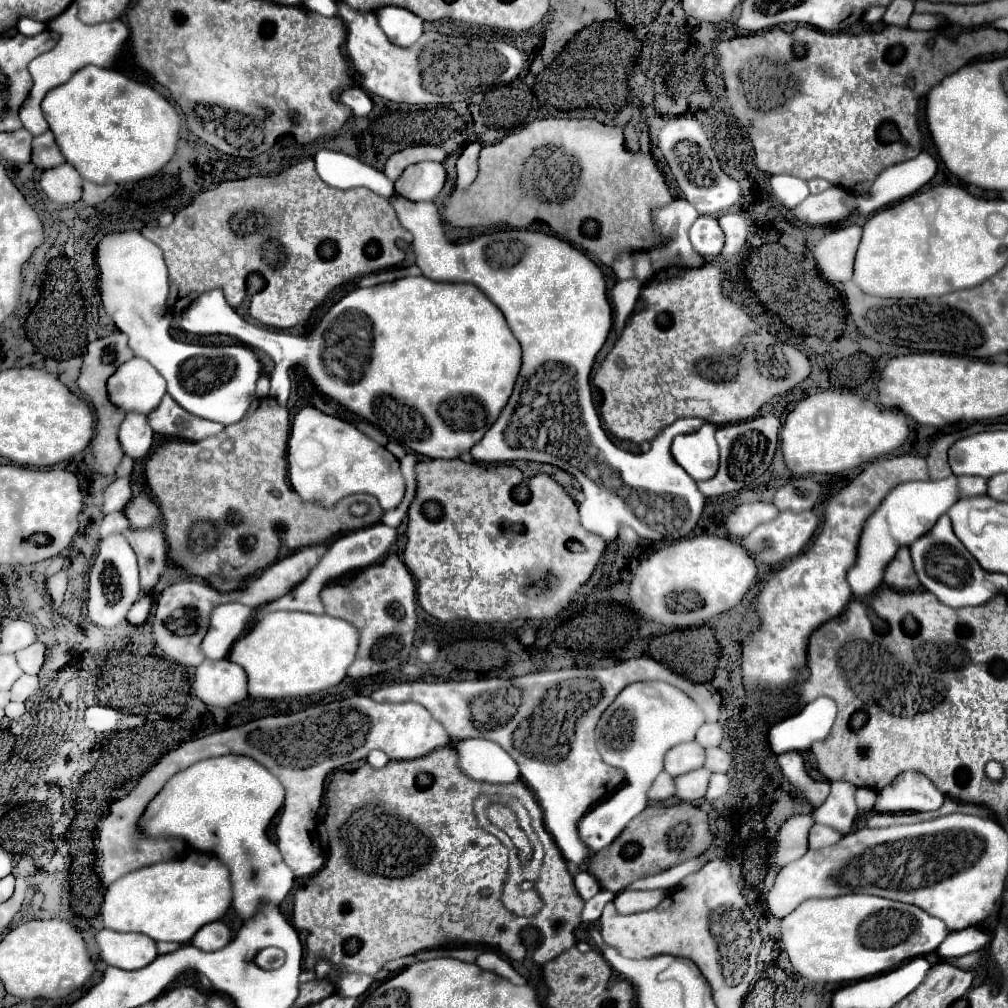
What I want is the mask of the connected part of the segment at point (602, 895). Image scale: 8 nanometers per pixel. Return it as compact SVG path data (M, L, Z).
M599 891L593 899L585 901L585 909L583 909L583 923L595 923L601 917L603 907L607 905L607 901L613 901L615 893L611 891Z

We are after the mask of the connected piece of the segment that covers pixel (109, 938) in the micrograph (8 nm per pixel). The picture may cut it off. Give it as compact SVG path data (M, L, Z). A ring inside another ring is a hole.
M103 929L95 935L95 939L101 949L101 959L107 965L119 969L141 969L159 955L157 943L141 933L119 933Z

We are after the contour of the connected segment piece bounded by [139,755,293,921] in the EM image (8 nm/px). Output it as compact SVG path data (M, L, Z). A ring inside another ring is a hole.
M247 755L211 757L173 775L159 797L149 803L139 827L153 837L183 837L193 849L221 859L231 871L233 907L247 921L255 917L261 903L281 905L293 887L291 869L267 837L267 827L283 799L285 789L279 779L255 759Z

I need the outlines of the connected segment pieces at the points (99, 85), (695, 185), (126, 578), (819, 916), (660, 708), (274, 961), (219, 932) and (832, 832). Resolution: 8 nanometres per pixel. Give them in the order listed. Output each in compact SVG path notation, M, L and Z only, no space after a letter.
M87 65L65 85L51 89L41 107L67 163L71 163L81 177L91 183L131 183L153 177L171 161L177 151L181 117L175 107L153 87L137 83L119 71Z
M675 117L671 119L655 137L657 149L667 159L671 173L677 179L677 185L685 193L685 199L695 205L699 215L717 215L719 211L725 211L727 207L735 205L741 197L741 185L723 173L717 153L713 151L711 141L707 139L705 127L691 117Z
M113 533L99 543L99 553L89 573L89 601L87 601L89 621L99 627L111 629L125 619L127 611L139 597L141 589L139 589L139 571L135 553L131 545L127 545L127 539L121 533Z
M875 895L807 899L781 921L781 939L793 967L813 983L861 981L935 951L949 935L943 921L923 909Z
M641 681L627 685L605 709L595 729L595 739L605 763L621 767L627 773L627 781L651 785L663 771L665 753L679 743L693 741L703 723L705 713L687 693L663 681Z
M267 947L259 951L255 957L255 963L263 969L279 969L283 965L283 961L285 961L283 949L275 947Z
M215 921L199 929L191 943L203 951L217 951L217 949L223 949L229 941L231 941L229 927L221 921Z
M815 825L809 833L809 847L811 849L821 849L821 847L829 847L835 841L843 839L843 833L839 833L837 829L831 829L827 825Z

